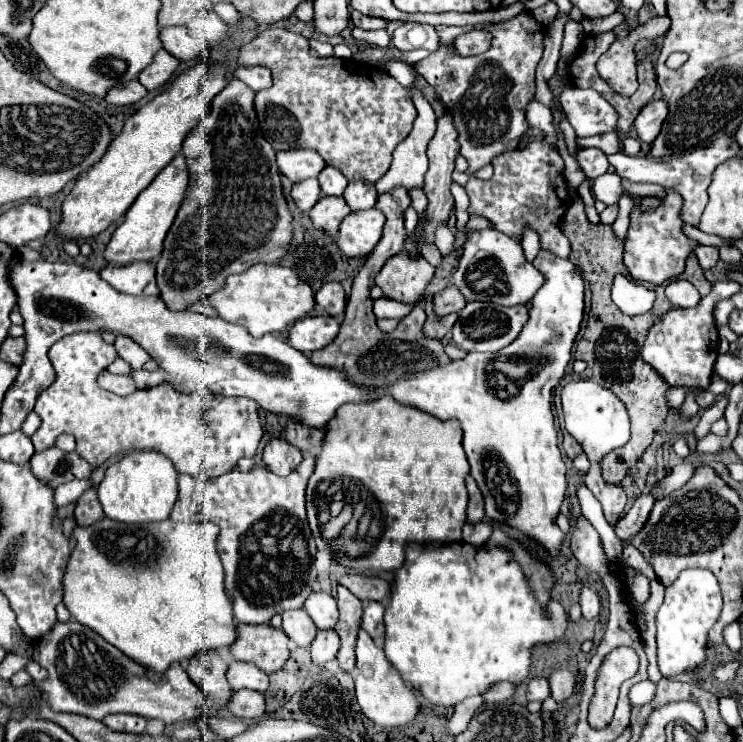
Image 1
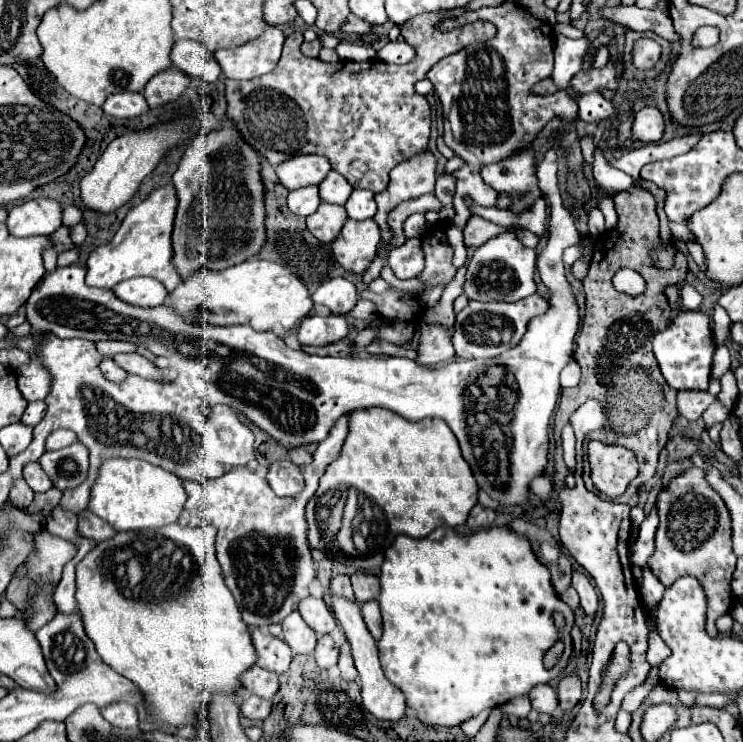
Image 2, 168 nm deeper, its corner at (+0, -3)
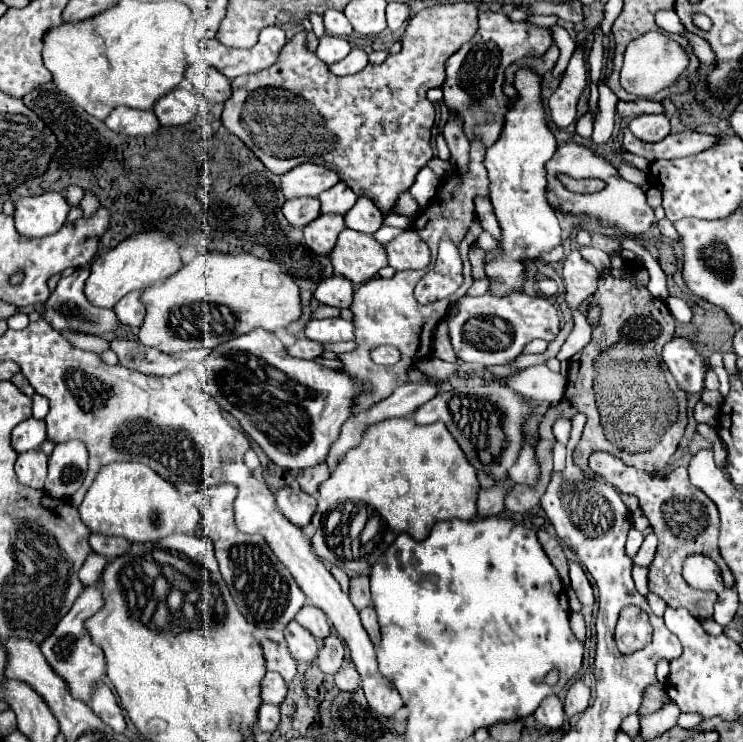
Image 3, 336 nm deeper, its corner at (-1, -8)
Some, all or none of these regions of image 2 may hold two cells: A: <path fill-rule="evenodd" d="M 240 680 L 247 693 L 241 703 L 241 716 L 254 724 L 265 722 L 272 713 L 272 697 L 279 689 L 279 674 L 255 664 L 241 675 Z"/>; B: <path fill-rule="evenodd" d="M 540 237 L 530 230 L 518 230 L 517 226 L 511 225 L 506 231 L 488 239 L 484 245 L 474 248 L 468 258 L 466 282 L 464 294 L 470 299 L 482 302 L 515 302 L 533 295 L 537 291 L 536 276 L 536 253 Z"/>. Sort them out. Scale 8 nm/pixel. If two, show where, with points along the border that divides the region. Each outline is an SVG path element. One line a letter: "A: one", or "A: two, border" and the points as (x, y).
A: two, border (247, 694), (257, 694), (271, 700)
B: two, border (518, 230), (517, 238), (523, 245), (529, 246), (534, 250)

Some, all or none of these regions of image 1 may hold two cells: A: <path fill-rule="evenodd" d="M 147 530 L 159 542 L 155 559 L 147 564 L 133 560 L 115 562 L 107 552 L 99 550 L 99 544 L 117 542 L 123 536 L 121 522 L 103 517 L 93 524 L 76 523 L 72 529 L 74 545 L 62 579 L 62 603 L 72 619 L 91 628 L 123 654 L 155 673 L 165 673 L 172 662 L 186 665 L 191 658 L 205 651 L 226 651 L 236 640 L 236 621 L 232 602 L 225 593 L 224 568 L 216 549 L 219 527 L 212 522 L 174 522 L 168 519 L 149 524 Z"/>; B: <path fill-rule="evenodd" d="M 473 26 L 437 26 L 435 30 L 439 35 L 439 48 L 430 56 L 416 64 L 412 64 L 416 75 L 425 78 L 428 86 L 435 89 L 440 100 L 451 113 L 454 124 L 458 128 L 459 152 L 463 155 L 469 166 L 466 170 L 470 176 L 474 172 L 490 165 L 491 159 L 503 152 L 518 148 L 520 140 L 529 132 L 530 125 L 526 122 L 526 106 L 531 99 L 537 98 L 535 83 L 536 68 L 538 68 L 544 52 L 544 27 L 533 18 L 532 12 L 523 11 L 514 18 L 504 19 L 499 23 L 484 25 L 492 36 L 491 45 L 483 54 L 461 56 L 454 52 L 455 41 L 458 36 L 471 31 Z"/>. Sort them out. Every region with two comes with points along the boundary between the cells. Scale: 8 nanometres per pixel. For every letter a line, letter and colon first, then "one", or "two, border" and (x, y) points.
A: one
B: one

